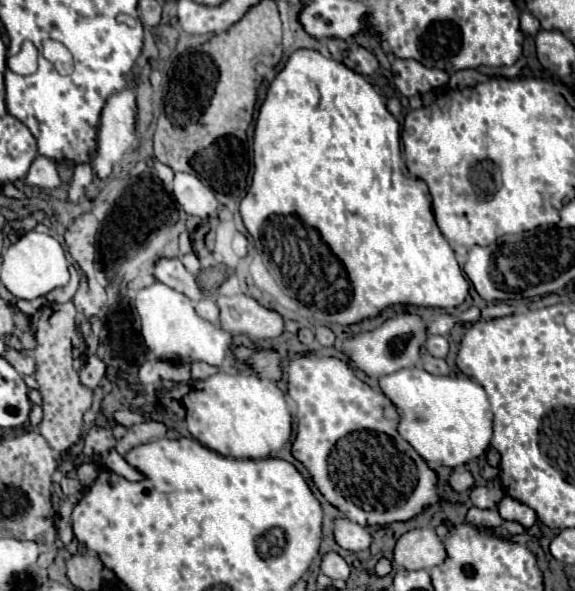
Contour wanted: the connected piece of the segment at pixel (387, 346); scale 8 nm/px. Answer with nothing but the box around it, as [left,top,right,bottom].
[344,315,426,377]

